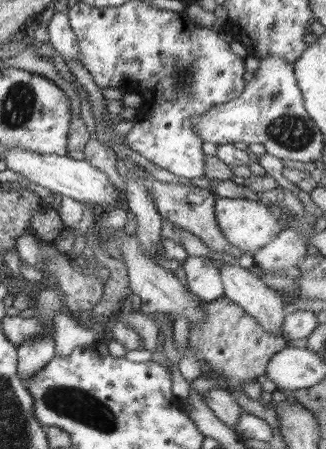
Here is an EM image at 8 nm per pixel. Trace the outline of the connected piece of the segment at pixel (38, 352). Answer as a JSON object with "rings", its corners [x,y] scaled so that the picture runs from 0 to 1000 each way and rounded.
{"rings":[[[156,748],[89,753],[52,773],[55,837],[71,844],[104,837],[172,788],[169,762]]]}

